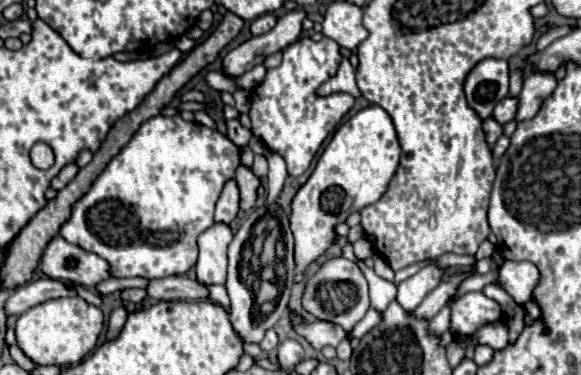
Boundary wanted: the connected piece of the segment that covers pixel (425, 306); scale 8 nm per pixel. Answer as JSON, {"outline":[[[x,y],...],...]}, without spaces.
{"outline":[[[458,274],[458,276],[452,276],[448,282],[442,282],[440,286],[436,286],[426,298],[424,298],[424,302],[416,308],[416,310],[412,310],[412,314],[416,314],[418,318],[434,318],[438,312],[440,312],[440,308],[452,298],[452,294],[456,292],[456,288],[458,288],[458,284],[464,280],[466,276],[462,276],[462,274]]]}

